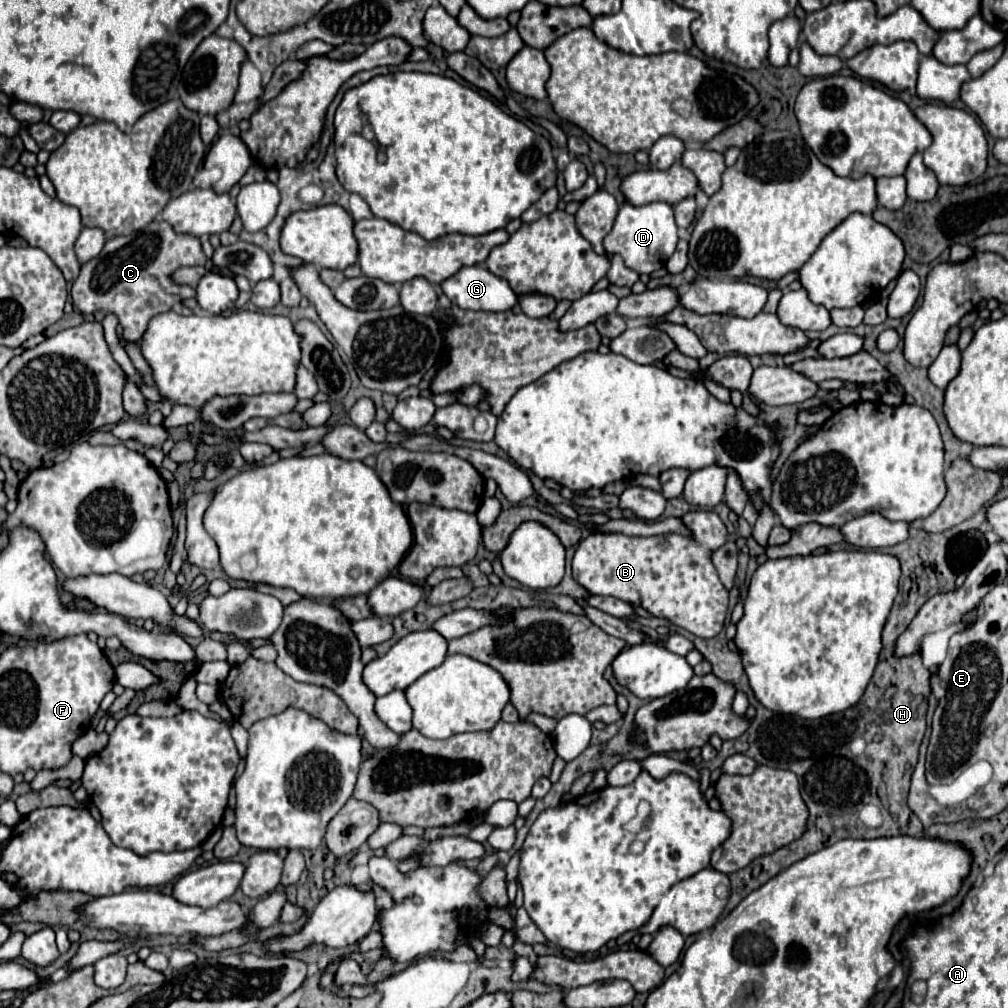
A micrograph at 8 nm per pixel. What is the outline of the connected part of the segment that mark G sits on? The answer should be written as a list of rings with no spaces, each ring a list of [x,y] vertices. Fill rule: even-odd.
[[[481,264],[465,266],[441,284],[443,292],[463,310],[505,312],[511,310],[519,298],[509,290],[505,278],[497,278]]]

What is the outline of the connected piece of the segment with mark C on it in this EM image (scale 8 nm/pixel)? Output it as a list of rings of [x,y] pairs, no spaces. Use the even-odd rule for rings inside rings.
[[[157,218],[145,230],[109,238],[99,256],[81,264],[81,274],[71,288],[73,304],[83,314],[93,314],[97,310],[113,312],[123,326],[123,336],[135,342],[141,338],[151,318],[169,312],[175,302],[195,296],[195,288],[173,282],[171,274],[181,266],[203,266],[205,262],[207,256],[203,254],[199,238],[179,234],[165,220]]]

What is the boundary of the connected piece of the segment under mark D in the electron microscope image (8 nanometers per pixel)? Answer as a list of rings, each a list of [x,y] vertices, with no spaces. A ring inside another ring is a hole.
[[[629,202],[619,206],[615,226],[605,236],[603,246],[609,254],[619,254],[631,270],[637,274],[651,274],[665,266],[677,248],[677,224],[673,218],[673,206],[667,202],[651,202],[645,206],[633,206]]]

